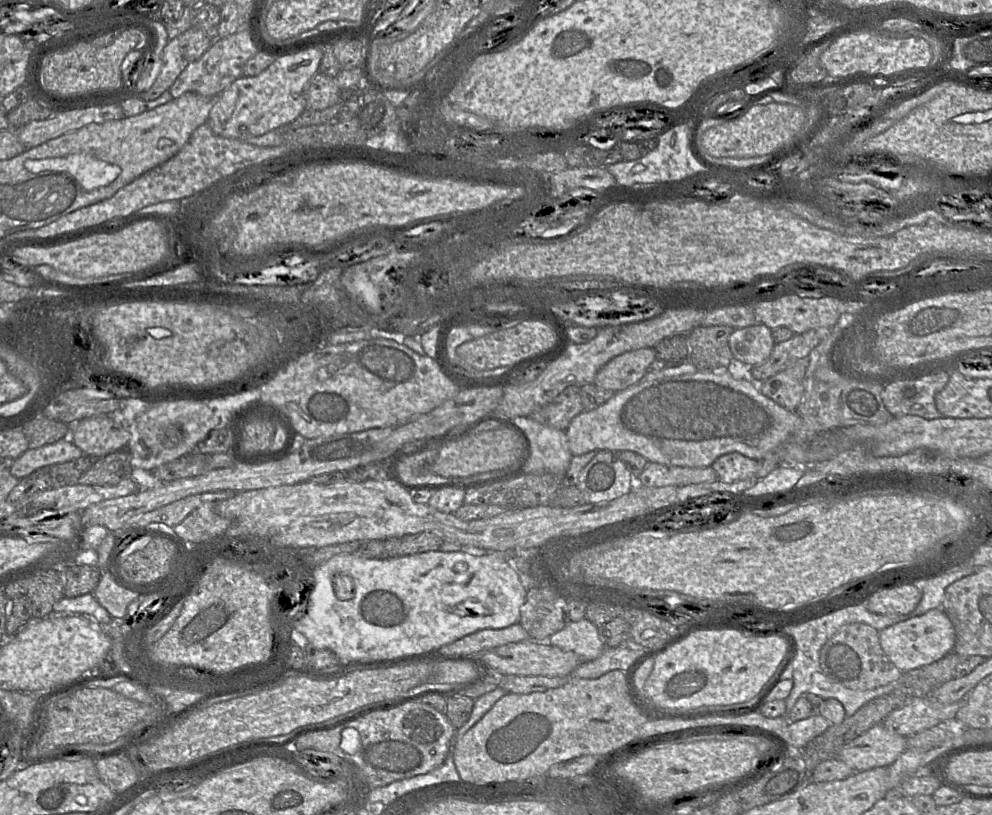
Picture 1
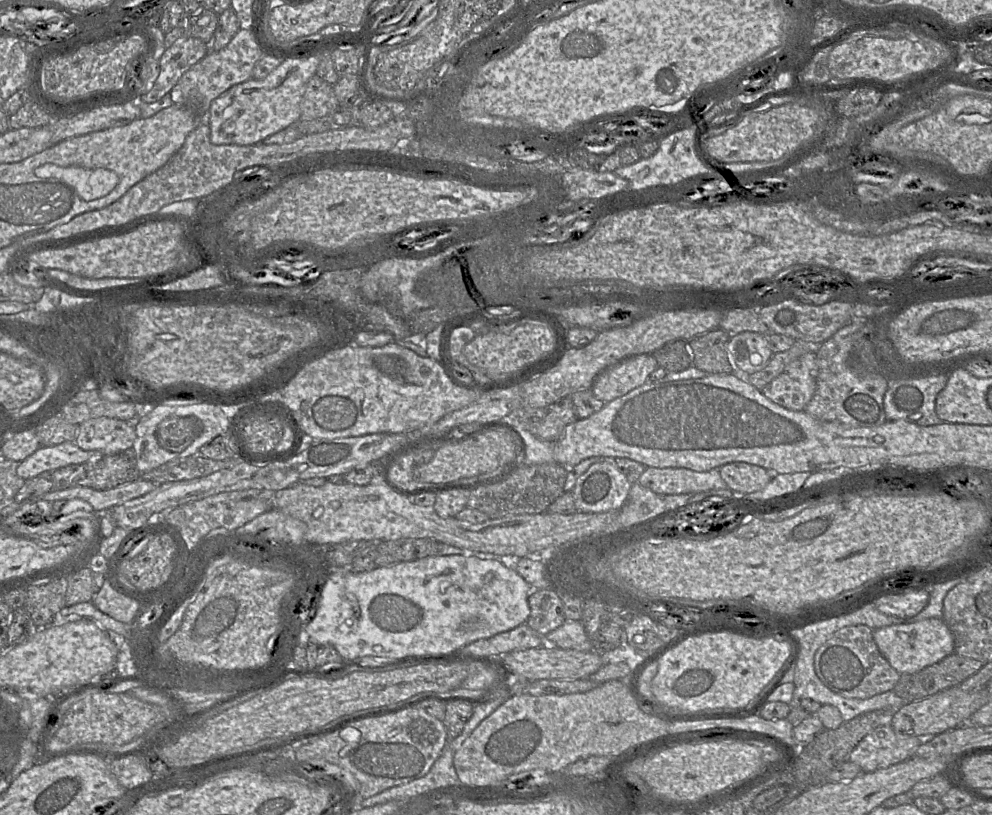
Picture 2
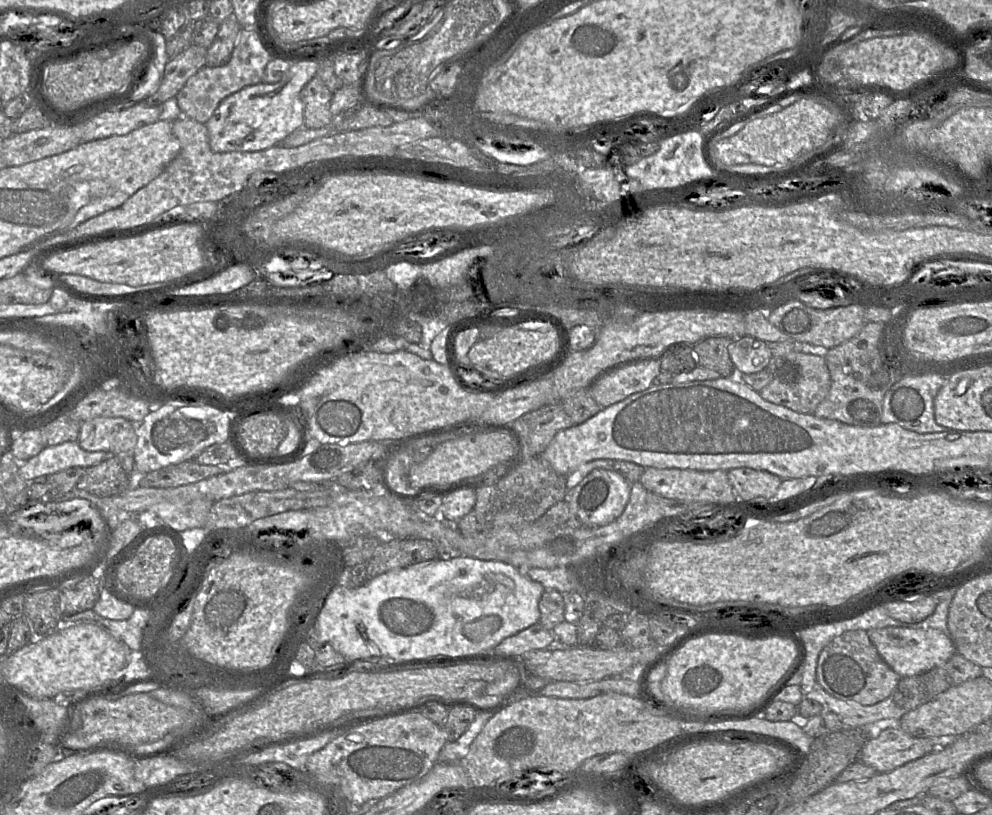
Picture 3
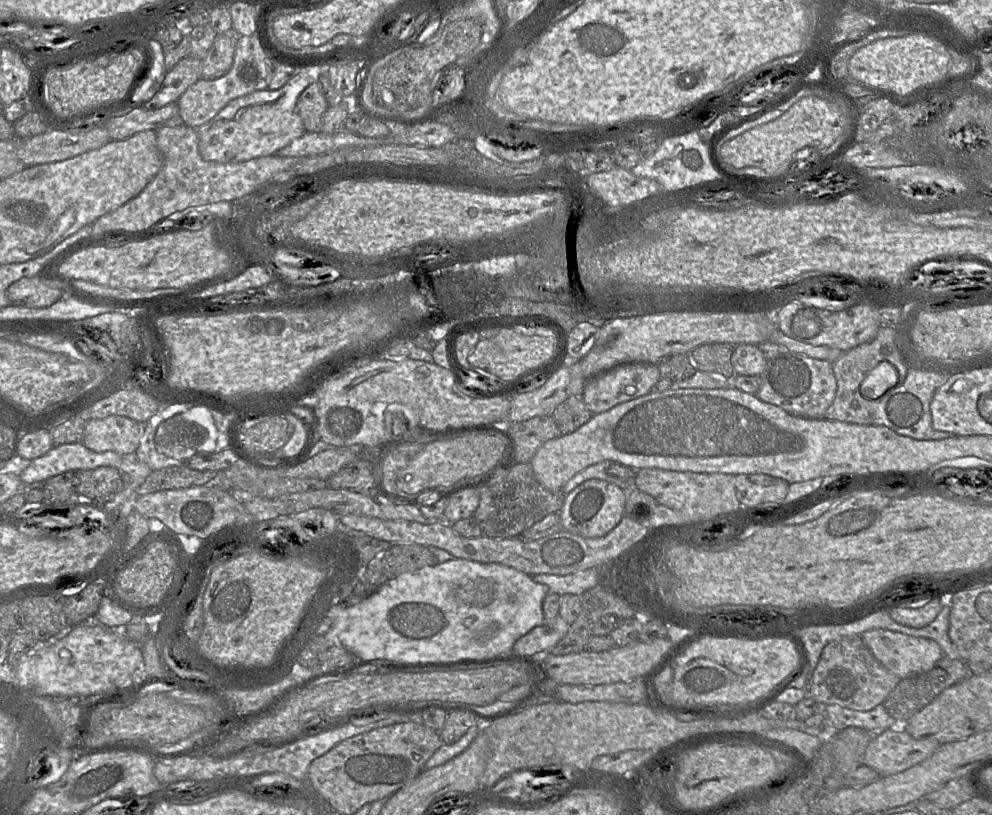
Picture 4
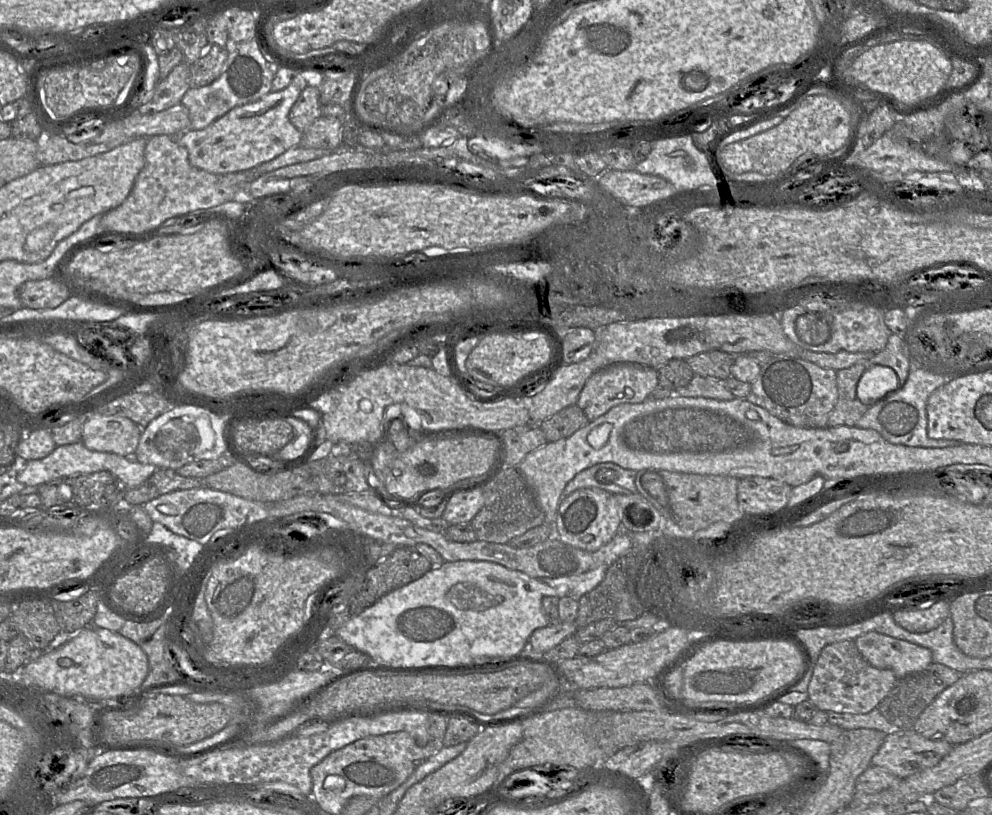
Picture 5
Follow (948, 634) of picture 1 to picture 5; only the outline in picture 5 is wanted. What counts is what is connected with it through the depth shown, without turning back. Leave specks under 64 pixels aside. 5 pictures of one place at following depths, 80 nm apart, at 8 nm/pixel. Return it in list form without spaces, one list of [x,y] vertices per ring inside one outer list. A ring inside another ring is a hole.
[[[875,631],[859,636],[854,642],[870,665],[892,670],[898,680],[933,663],[930,649]]]

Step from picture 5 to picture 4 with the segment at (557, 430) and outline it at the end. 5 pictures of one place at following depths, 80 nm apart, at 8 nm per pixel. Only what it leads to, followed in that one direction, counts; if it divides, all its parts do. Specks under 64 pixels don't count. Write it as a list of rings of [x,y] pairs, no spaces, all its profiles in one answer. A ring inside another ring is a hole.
[[[572,395],[560,403],[553,411],[552,416],[559,429],[559,435],[566,435],[577,430],[591,417],[589,410],[581,395]]]

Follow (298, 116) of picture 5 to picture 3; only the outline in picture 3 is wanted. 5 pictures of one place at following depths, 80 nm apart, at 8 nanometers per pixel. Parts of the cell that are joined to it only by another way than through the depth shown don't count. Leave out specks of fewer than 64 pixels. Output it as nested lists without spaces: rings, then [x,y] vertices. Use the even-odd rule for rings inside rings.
[[[311,79],[301,90],[304,126],[321,128],[332,125],[332,92],[318,79]]]

